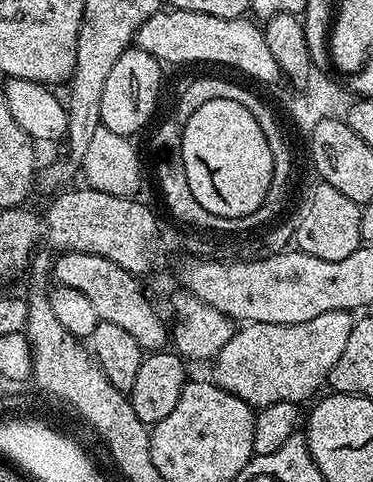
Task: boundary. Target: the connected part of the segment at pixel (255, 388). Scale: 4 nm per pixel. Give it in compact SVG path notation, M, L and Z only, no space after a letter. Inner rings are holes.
M342 309L325 311L325 315L309 319L309 323L244 324L236 328L229 343L213 358L213 380L252 407L282 401L303 403L306 397L314 398L320 392L318 389L324 388L333 363L345 351L354 322L355 317Z

